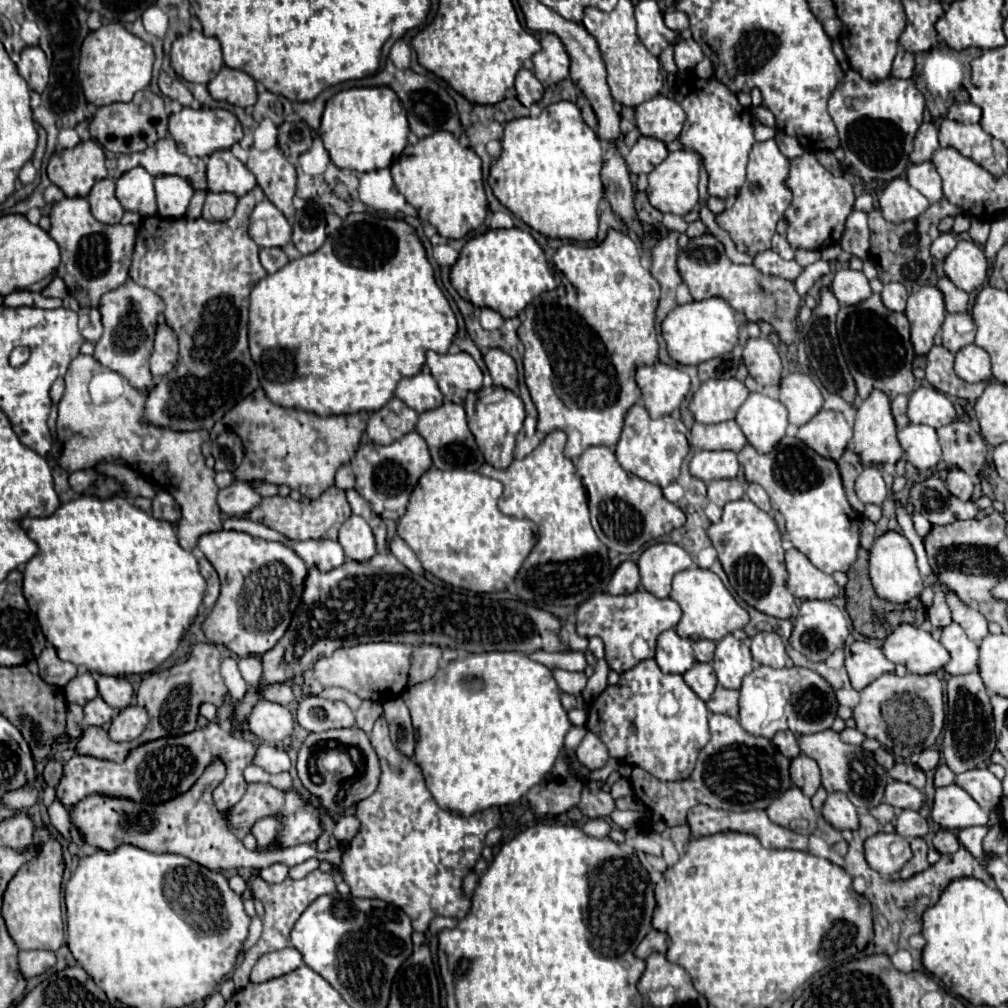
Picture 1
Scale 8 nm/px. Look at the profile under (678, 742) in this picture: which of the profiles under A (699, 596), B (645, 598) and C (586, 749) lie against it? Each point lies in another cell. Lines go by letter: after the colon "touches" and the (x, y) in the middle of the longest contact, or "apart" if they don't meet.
A: apart
B: touches (629, 668)
C: touches (601, 740)

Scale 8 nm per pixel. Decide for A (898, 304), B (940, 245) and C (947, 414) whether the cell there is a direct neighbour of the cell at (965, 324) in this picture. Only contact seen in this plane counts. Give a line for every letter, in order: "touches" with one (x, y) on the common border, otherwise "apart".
A: apart
B: apart
C: apart

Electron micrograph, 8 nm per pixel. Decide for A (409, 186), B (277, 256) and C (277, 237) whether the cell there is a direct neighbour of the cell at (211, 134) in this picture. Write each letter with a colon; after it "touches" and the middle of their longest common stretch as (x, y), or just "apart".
A: apart
B: apart
C: apart

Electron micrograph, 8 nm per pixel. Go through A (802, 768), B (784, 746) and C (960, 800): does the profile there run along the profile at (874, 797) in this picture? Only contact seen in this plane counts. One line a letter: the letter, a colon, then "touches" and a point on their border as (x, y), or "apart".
A: touches (817, 765)
B: touches (798, 744)
C: apart

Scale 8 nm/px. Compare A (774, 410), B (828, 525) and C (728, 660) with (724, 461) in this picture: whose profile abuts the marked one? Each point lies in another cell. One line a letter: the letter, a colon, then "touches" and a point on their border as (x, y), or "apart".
A: apart
B: touches (738, 460)
C: apart

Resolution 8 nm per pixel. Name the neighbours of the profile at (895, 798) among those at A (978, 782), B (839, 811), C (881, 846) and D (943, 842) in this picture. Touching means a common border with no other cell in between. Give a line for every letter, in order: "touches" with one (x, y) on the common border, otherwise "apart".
A: apart
B: apart
C: apart
D: apart

